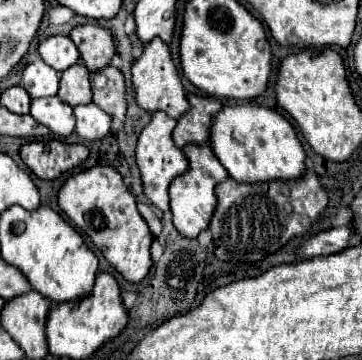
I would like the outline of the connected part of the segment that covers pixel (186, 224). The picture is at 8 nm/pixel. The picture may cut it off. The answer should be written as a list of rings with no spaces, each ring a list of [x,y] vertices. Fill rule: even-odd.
[[[187,144],[183,148],[189,168],[185,174],[173,178],[169,186],[169,198],[171,198],[171,214],[173,214],[173,224],[175,228],[187,236],[187,238],[197,238],[197,234],[205,228],[209,228],[209,220],[215,212],[217,198],[215,198],[215,186],[223,182],[229,174],[223,168],[223,164],[213,156],[213,150],[209,144]]]

